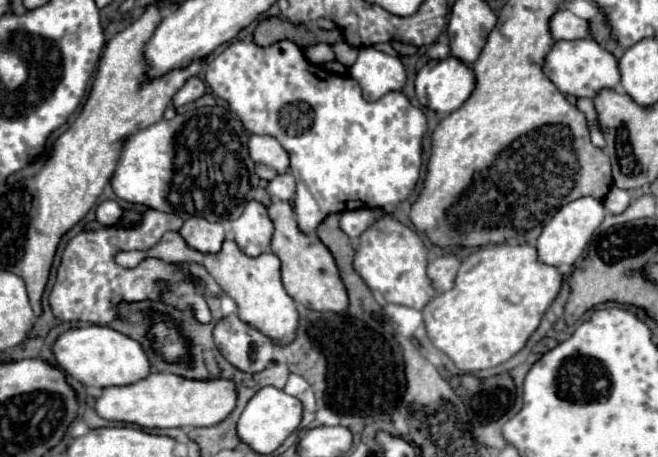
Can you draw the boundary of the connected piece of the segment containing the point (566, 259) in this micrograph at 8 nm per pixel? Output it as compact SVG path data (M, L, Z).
M583 196L577 198L573 202L569 202L565 208L561 208L553 220L549 220L537 240L537 254L539 260L549 264L549 266L571 266L585 250L591 234L601 226L603 218L605 218L605 206L601 200L591 198L591 196Z

